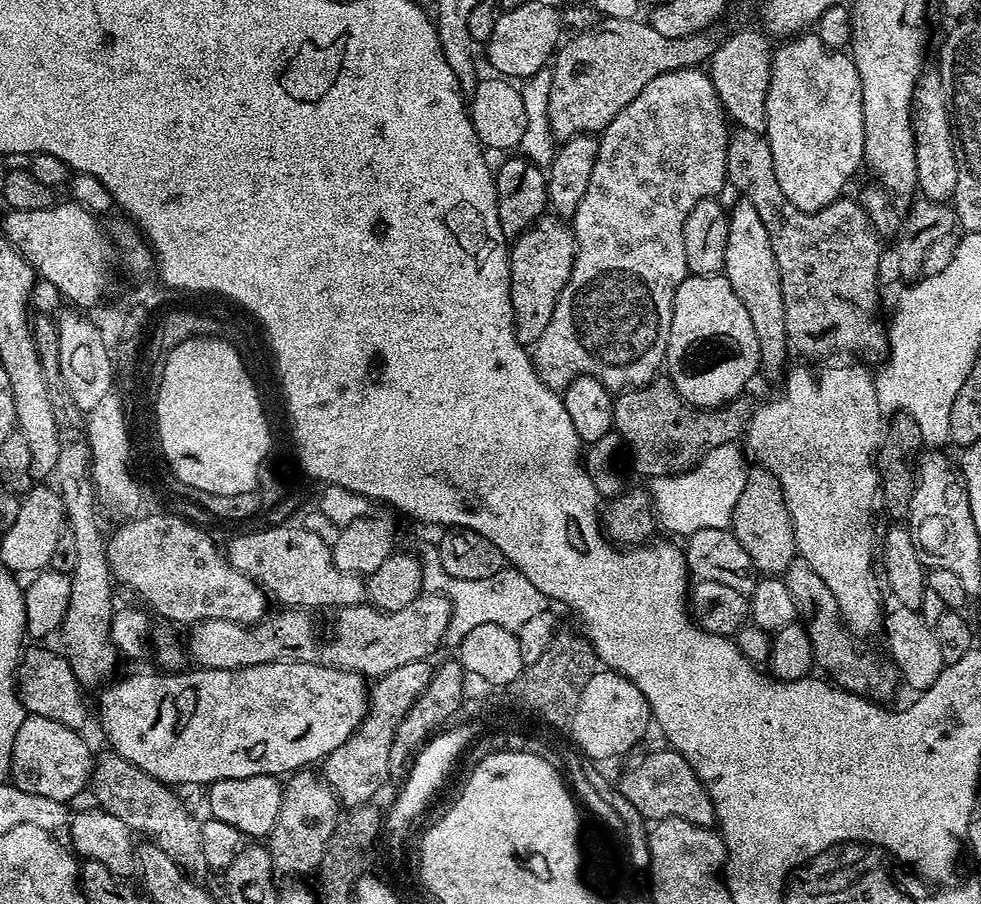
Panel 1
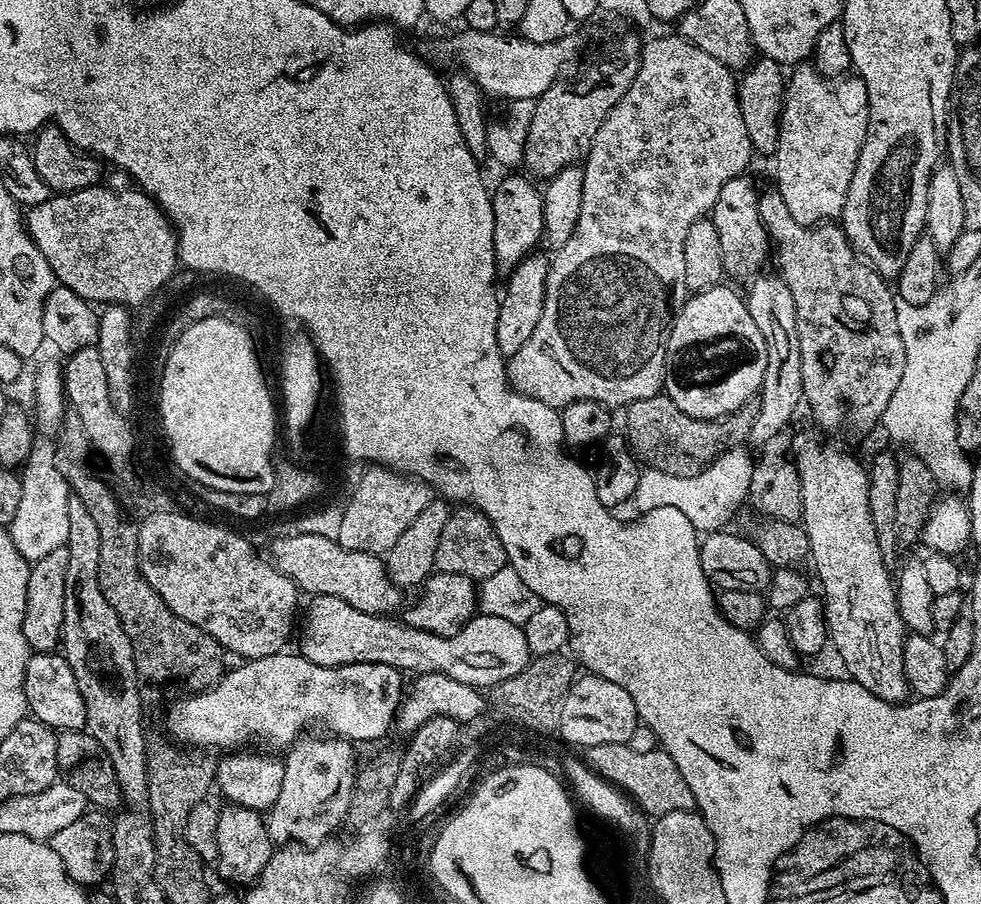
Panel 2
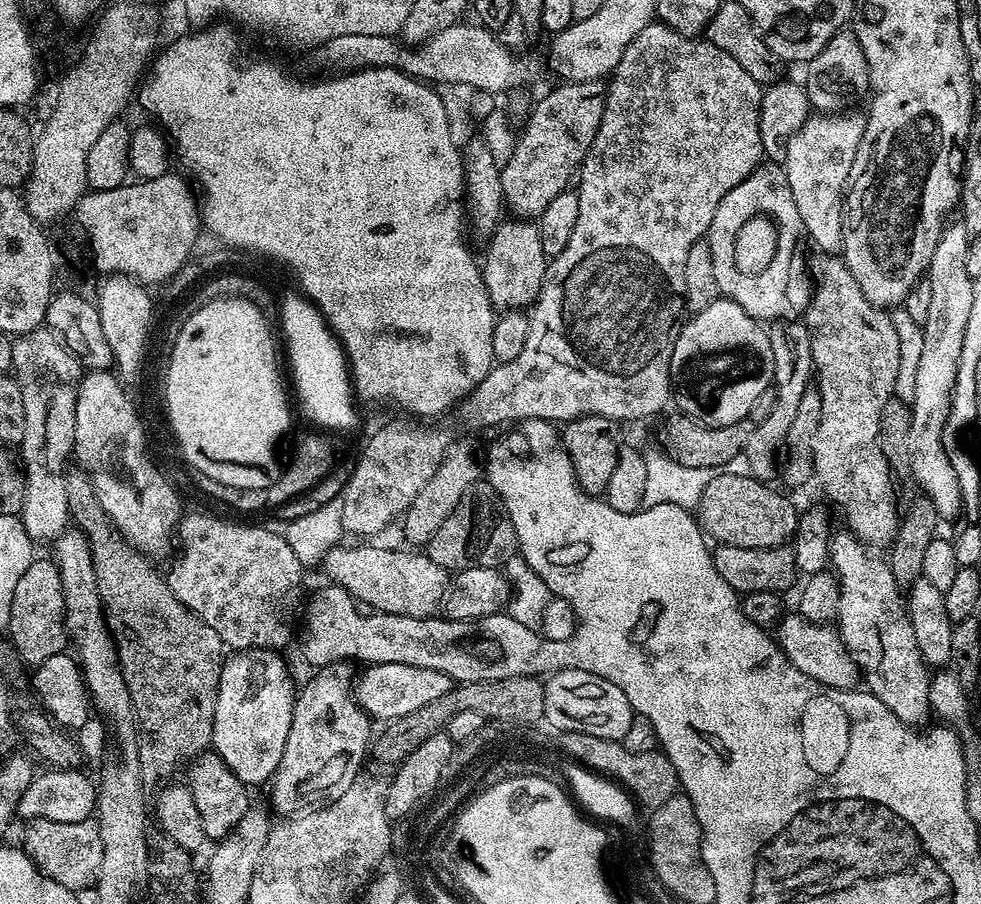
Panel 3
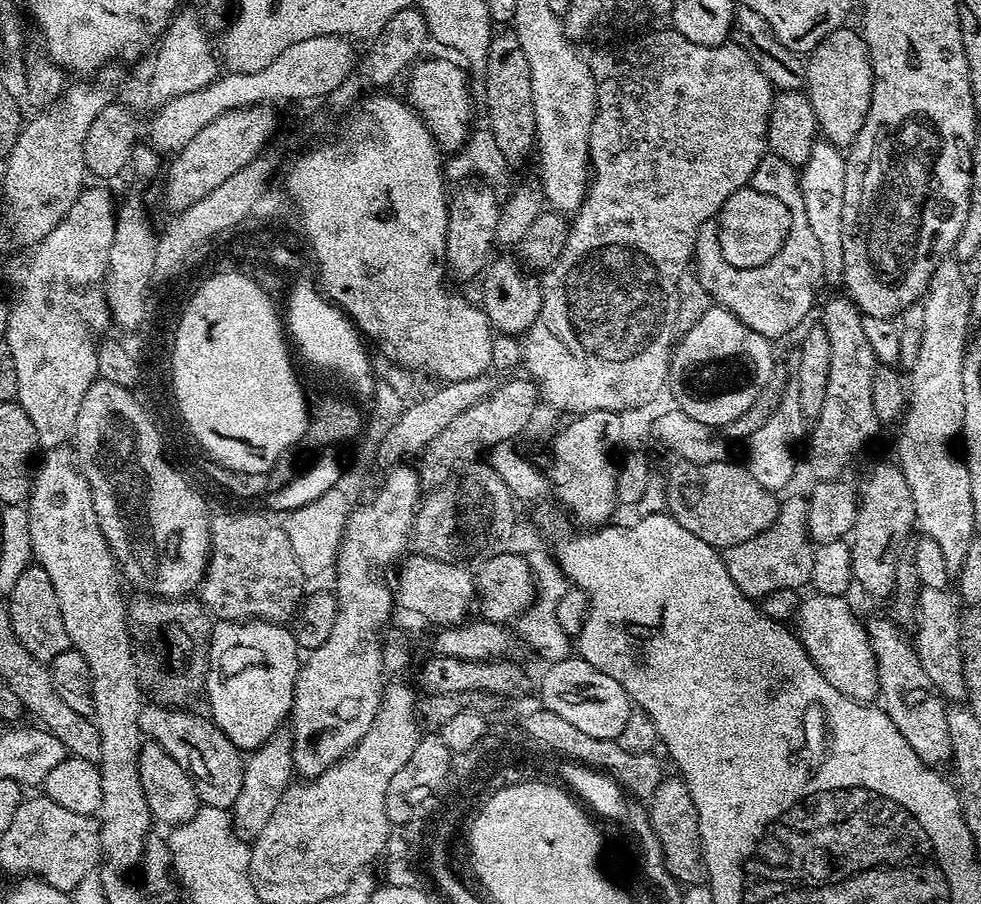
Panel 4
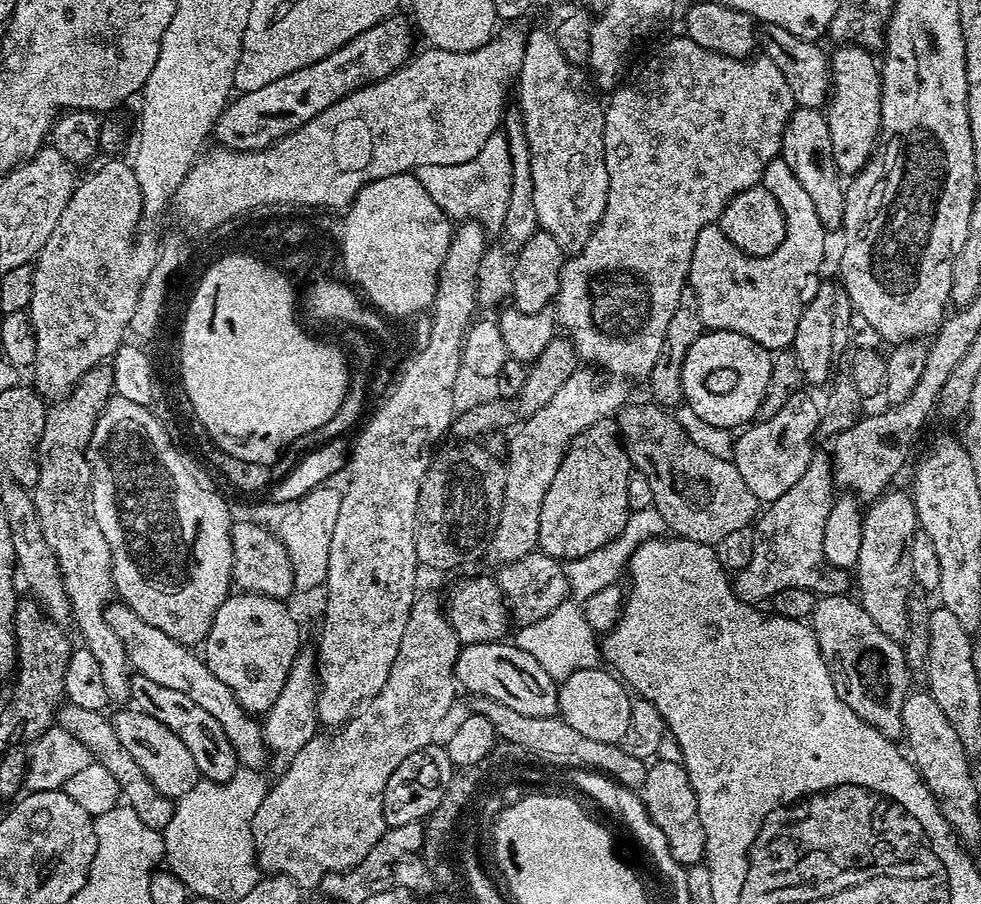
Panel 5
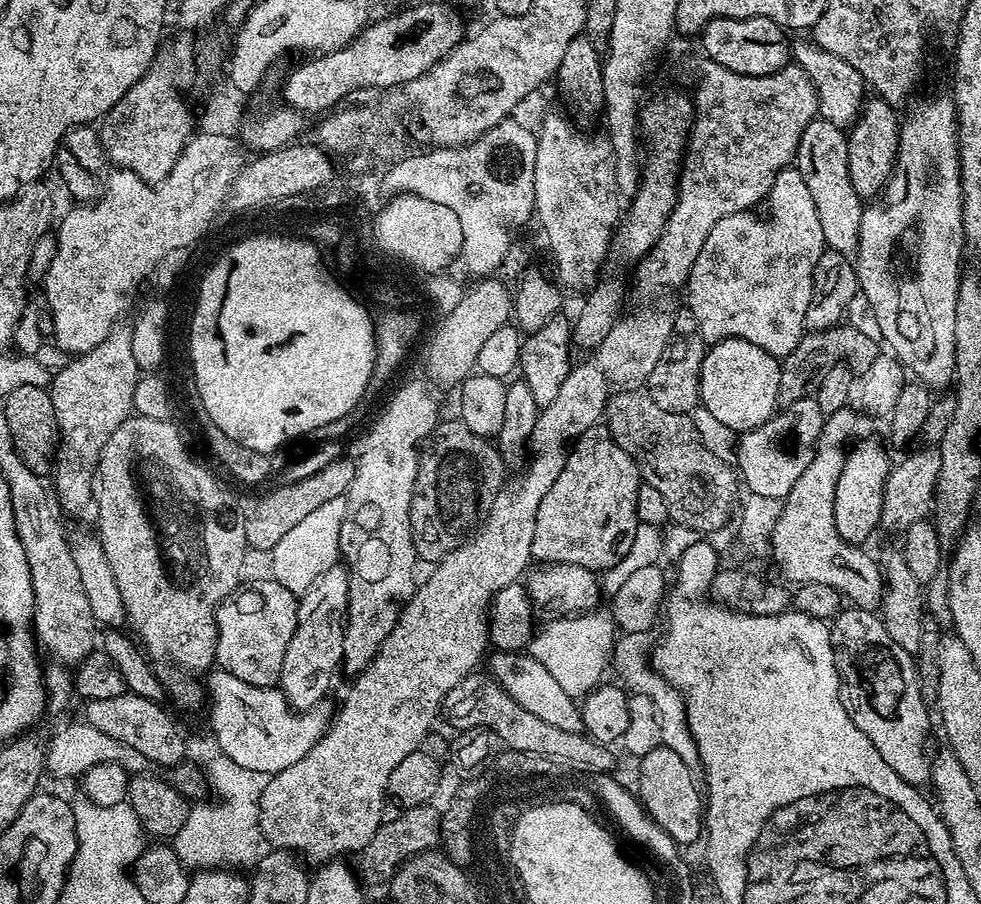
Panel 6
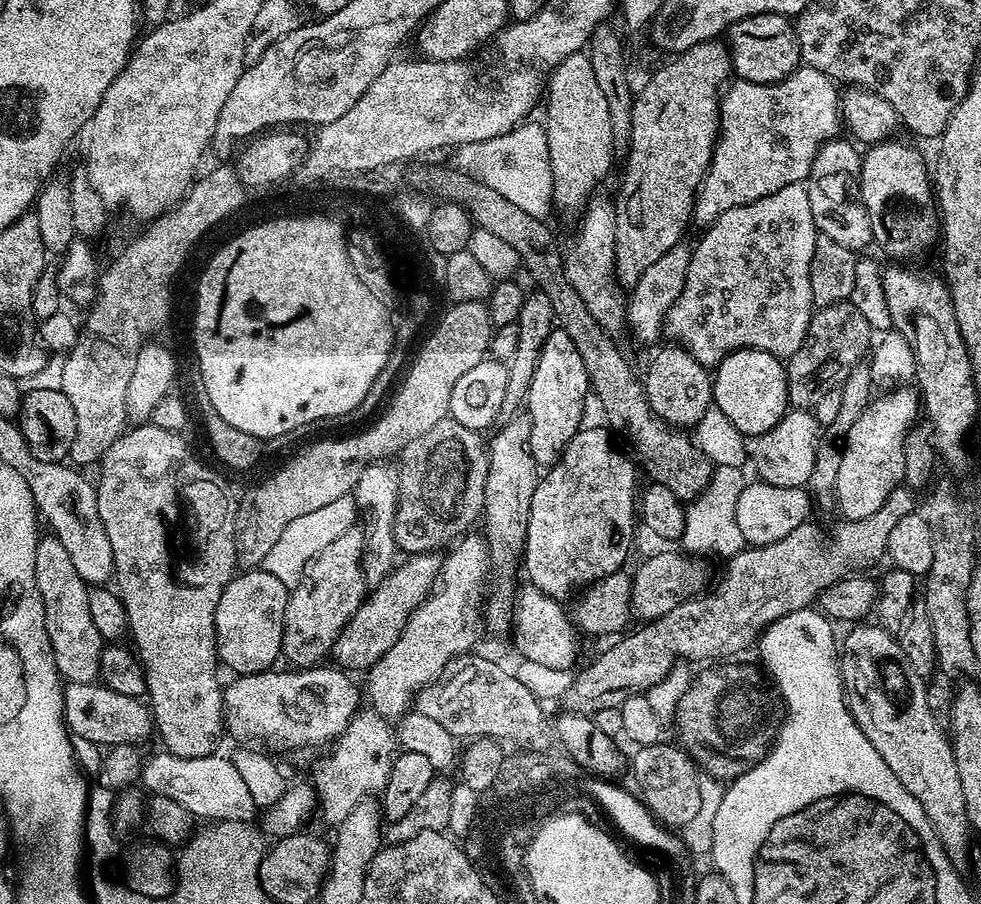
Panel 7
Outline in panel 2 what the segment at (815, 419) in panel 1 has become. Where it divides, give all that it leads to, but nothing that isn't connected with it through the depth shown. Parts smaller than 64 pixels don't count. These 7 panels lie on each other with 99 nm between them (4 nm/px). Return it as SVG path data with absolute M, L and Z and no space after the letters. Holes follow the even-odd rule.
M804 436L801 440L797 439L794 444L794 459L796 461L796 469L798 470L798 478L802 486L802 527L808 536L808 550L810 553L810 564L816 567L816 576L820 579L820 584L824 587L822 591L822 599L824 601L824 620L828 624L828 638L831 647L840 651L840 660L844 663L844 668L851 679L856 680L862 686L866 686L866 690L870 690L870 694L874 694L878 698L882 698L891 704L898 704L907 701L910 696L910 689L906 680L906 670L904 669L904 641L906 639L906 629L902 622L902 614L898 610L898 602L896 601L896 586L894 583L893 573L890 571L889 565L884 563L882 558L882 550L878 550L878 538L874 534L874 522L870 518L870 502L868 501L868 473L865 465L859 464L854 457L848 452L843 452L836 444L827 444L824 440L819 440L816 436Z

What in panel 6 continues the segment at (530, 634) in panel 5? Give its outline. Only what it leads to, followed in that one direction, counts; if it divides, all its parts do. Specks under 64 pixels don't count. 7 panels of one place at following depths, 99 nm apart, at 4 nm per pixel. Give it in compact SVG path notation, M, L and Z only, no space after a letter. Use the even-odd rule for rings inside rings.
M593 610L574 616L561 617L558 620L548 620L545 628L535 633L528 641L527 651L550 674L560 676L560 656L582 656L582 686L583 691L591 691L600 681L607 664L611 663L615 653L616 627L611 615L605 611Z

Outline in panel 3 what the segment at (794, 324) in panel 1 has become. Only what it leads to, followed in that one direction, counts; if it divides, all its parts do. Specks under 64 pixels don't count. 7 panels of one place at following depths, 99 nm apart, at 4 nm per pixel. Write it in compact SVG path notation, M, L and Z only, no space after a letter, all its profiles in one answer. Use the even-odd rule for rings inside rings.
M816 254L810 260L810 280L812 283L812 299L808 302L808 311L804 313L802 320L808 326L808 337L810 338L810 350L812 351L812 363L814 365L814 384L820 389L822 398L822 422L818 422L818 434L814 434L812 443L812 471L815 483L828 484L832 496L844 507L844 514L848 518L847 527L851 532L869 546L876 544L891 545L892 539L900 529L901 513L896 513L896 488L892 485L894 469L888 463L887 458L880 449L880 423L882 422L882 410L886 402L893 399L896 390L896 379L898 378L898 330L894 330L894 322L891 315L885 309L870 303L866 294L862 294L862 286L854 282L854 274L844 265L843 259L836 254Z

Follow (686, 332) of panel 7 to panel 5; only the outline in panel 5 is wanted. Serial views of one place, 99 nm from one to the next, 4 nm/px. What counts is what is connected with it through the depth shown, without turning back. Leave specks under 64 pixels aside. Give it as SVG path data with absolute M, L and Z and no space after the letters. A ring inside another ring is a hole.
M782 158L770 161L764 167L764 176L774 176L774 184L788 184L786 190L780 190L775 196L782 196L783 208L791 218L800 214L802 220L806 218L806 244L800 254L790 254L790 268L780 268L780 262L771 256L771 259L759 260L750 258L726 238L720 229L719 223L712 227L712 312L704 312L701 316L705 329L717 332L730 330L738 334L746 334L758 346L769 350L788 350L794 342L794 330L798 330L798 318L802 318L802 310L814 298L820 288L822 277L820 267L824 264L824 235L826 229L818 218L818 210L814 210L814 202L810 194L798 182L798 174L786 166ZM726 280L736 280L744 286L726 286Z

